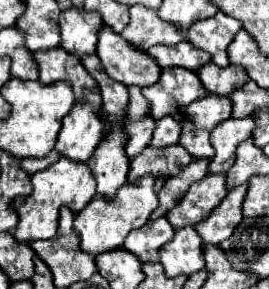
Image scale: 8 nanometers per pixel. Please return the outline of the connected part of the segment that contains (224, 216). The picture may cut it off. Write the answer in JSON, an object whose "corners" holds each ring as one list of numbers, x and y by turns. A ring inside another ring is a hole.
{"corners":[[241,185,239,189,233,189,227,193,227,197,221,201,221,205,207,217,203,219,195,229,199,233,199,237,203,239,203,243,221,243,225,241,233,229,241,223,243,215,241,215,241,203,245,199,245,191,247,185]]}

